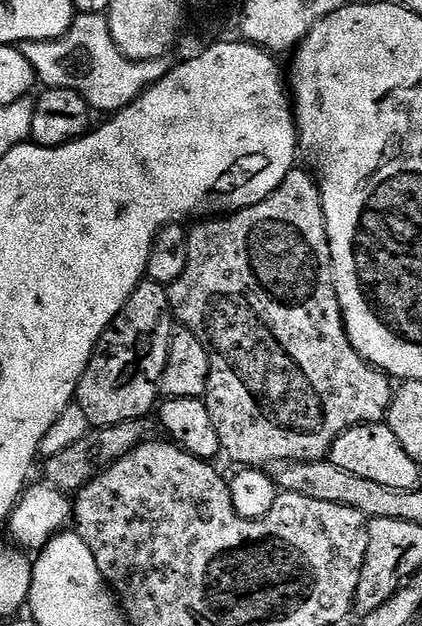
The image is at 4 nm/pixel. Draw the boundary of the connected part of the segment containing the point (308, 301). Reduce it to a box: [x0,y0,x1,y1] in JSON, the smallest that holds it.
[167,167,394,467]

